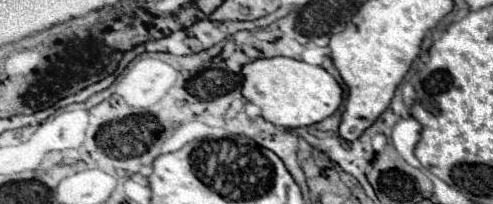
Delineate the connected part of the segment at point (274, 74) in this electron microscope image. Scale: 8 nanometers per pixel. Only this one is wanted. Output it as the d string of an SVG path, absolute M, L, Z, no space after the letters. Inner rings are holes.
M262 57L242 67L242 95L260 107L262 117L276 127L308 127L330 117L342 103L342 87L322 67L290 57Z

